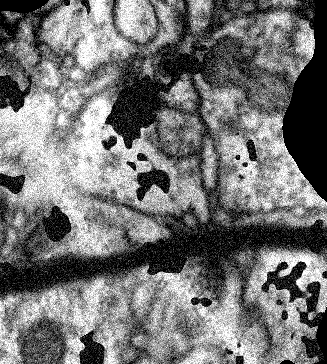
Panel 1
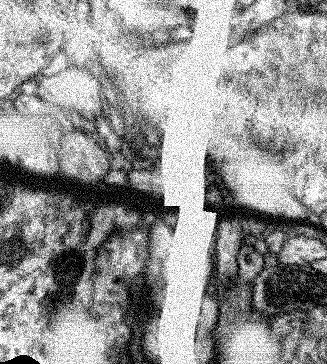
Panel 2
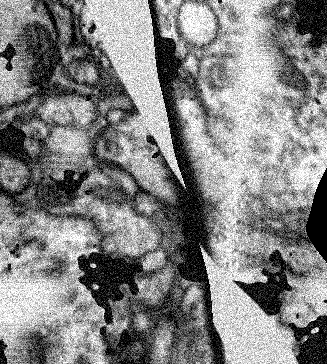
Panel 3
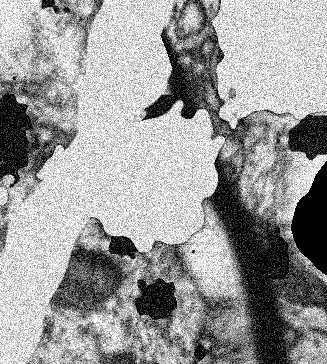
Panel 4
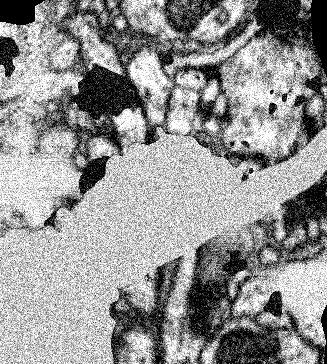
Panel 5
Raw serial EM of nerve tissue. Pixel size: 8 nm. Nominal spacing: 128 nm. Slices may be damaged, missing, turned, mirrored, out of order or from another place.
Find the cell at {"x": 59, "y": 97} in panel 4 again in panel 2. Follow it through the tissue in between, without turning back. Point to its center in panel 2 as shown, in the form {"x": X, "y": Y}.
{"x": 29, "y": 105}

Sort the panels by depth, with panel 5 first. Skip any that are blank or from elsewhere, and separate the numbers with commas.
5, 2, 3, 1, 4

